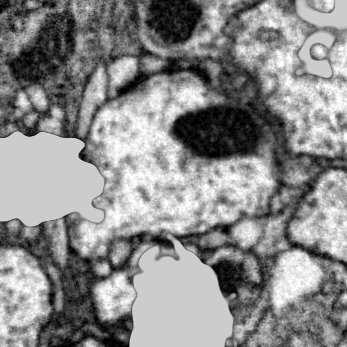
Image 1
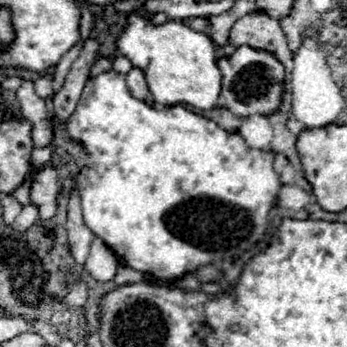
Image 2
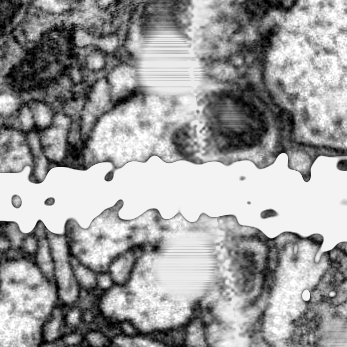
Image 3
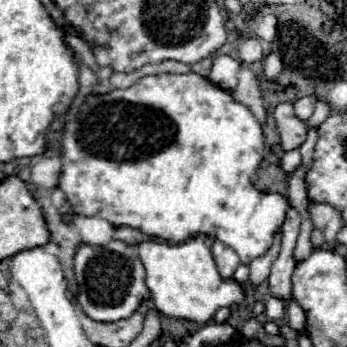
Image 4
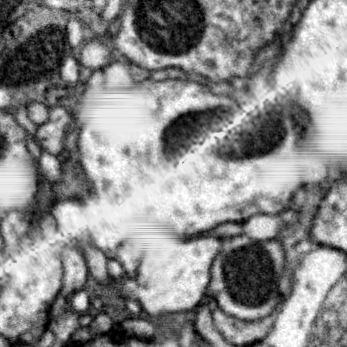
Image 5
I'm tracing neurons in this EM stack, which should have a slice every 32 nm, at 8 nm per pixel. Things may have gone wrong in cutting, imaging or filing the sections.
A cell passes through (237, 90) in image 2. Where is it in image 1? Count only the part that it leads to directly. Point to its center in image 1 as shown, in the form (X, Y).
(230, 278)

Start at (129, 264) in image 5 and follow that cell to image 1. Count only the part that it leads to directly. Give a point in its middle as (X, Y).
(120, 250)

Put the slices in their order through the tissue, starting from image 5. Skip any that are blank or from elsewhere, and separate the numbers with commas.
5, 4, 3, 2, 1

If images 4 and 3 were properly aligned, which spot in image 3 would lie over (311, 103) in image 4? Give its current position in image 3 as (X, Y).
(36, 113)

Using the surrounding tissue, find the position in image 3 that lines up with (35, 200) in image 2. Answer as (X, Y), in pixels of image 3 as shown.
(45, 129)

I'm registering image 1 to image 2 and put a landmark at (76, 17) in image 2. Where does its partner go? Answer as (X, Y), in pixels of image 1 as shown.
(47, 307)

